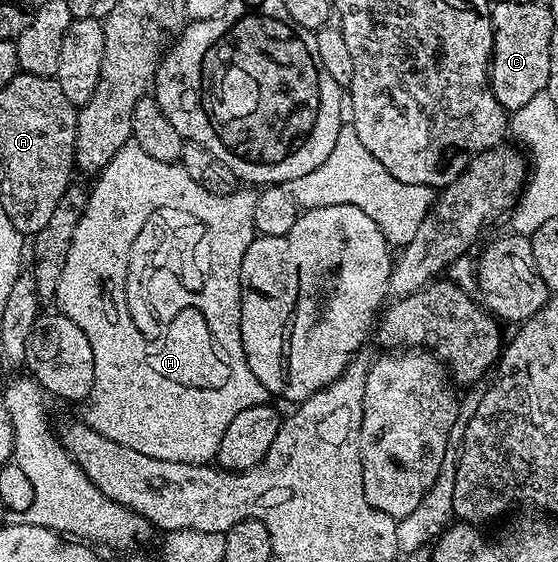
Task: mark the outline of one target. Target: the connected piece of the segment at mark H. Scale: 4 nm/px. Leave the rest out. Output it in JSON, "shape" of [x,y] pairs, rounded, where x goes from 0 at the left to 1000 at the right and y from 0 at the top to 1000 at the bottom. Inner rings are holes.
{"shape":[[[233,249],[222,256],[197,283],[197,290],[186,299],[185,308],[170,317],[172,331],[163,331],[154,361],[154,375],[140,390],[140,404],[133,411],[133,425],[125,432],[125,454],[118,454],[118,475],[111,475],[108,502],[100,512],[97,530],[106,555],[115,557],[133,571],[152,591],[159,603],[159,623],[168,632],[168,689],[165,703],[156,715],[158,730],[147,737],[147,747],[176,774],[197,781],[204,788],[219,788],[226,795],[240,795],[240,802],[254,802],[254,810],[269,810],[276,817],[297,817],[299,820],[324,820],[326,824],[348,824],[364,827],[378,822],[385,815],[391,795],[398,788],[398,774],[405,774],[405,760],[412,760],[412,751],[419,747],[419,738],[427,731],[441,731],[441,724],[471,721],[482,712],[484,701],[470,681],[448,660],[448,649],[441,646],[441,632],[434,617],[434,582],[430,580],[430,477],[434,461],[448,440],[455,420],[452,406],[452,377],[455,375],[455,343],[450,335],[430,333],[414,343],[382,343],[369,331],[358,329],[341,311],[333,311],[330,295],[317,290],[283,290],[283,283],[269,283],[254,262],[247,262],[244,253]],[[290,365],[290,372],[308,383],[315,393],[312,415],[301,415],[301,407],[283,418],[290,443],[301,436],[308,447],[326,450],[326,482],[330,496],[341,511],[362,511],[362,514],[330,514],[330,518],[290,518],[294,525],[265,525],[265,521],[247,521],[247,518],[219,518],[219,496],[222,496],[222,472],[226,472],[226,454],[237,422],[244,418],[247,404],[254,400],[258,386],[265,383],[265,372],[276,372]]]}

